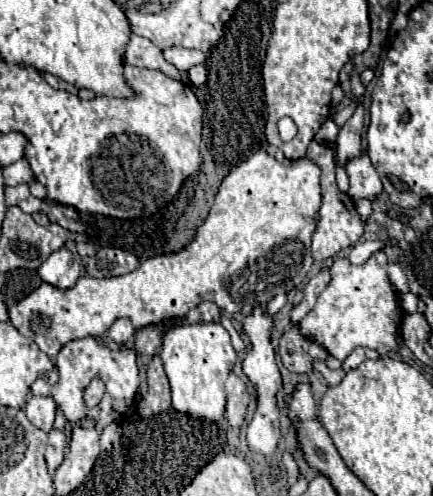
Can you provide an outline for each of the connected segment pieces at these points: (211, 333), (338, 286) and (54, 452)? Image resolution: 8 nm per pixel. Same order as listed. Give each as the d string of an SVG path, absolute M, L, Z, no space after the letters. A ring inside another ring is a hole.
M196 323L174 327L164 335L160 357L170 379L172 407L176 411L192 415L192 419L220 423L224 419L226 407L224 383L236 363L236 351L230 343L228 331L220 323Z
M376 251L364 265L356 267L344 257L336 257L330 265L330 283L320 293L314 309L300 321L300 333L322 345L338 361L344 361L356 347L370 347L382 355L396 351L396 333L402 323L400 297L388 281L386 255Z
M52 429L48 433L48 445L46 445L46 463L50 475L54 475L54 471L60 467L64 459L64 449L66 449L66 435L62 431Z

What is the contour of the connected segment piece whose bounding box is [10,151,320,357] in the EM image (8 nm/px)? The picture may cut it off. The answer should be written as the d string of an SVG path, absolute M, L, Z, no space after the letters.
M256 151L244 163L240 163L240 167L234 167L224 177L224 183L218 189L208 217L196 229L194 239L184 249L176 253L154 255L142 261L136 271L120 277L94 279L84 275L78 279L78 285L64 291L54 285L42 283L26 299L10 307L10 321L24 337L38 343L38 347L48 357L54 357L68 341L84 337L102 337L118 317L126 317L136 329L142 329L164 319L184 317L202 301L212 301L230 315L248 315L254 305L266 305L278 293L290 293L292 289L300 289L306 281L314 263L310 255L310 241L312 233L316 231L318 207L320 169L312 161L298 159L294 161L294 165L282 165L266 151Z

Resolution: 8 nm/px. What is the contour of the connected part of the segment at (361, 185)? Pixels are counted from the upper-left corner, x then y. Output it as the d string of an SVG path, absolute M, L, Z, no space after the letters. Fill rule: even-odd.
M362 151L358 157L348 159L344 165L348 177L350 177L350 189L348 195L358 201L358 199L376 199L382 193L382 183L376 173L376 169L370 163L370 157Z

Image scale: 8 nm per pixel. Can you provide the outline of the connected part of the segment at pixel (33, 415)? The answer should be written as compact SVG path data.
M30 397L26 405L26 417L30 419L32 425L40 427L42 431L50 431L54 425L54 413L56 413L56 403L52 397Z

